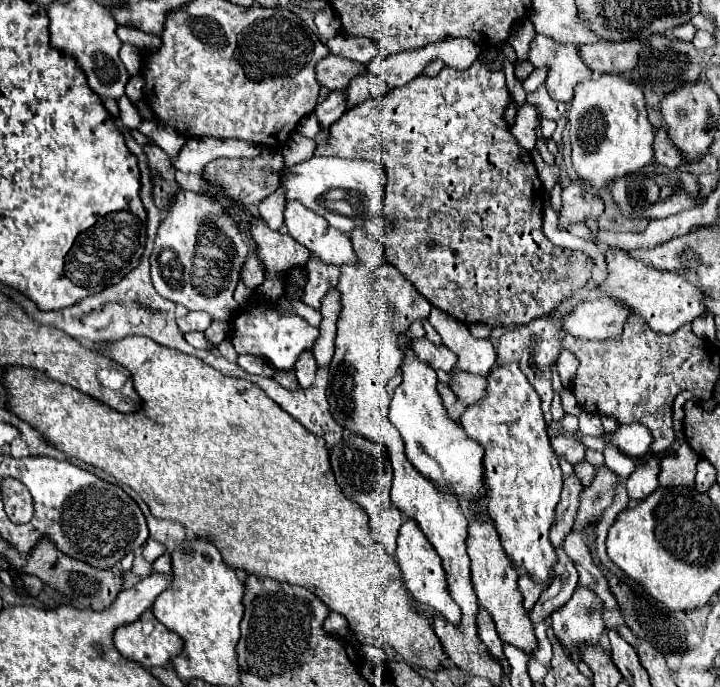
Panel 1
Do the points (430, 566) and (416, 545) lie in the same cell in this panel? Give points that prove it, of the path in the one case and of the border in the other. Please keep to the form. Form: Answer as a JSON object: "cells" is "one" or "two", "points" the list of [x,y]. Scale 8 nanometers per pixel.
{"cells":"one","points":[[422,555]]}

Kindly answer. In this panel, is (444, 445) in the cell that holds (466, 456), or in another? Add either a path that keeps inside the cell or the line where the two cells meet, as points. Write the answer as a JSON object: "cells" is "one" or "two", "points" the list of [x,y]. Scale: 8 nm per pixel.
{"cells":"one","points":[[452,456]]}

